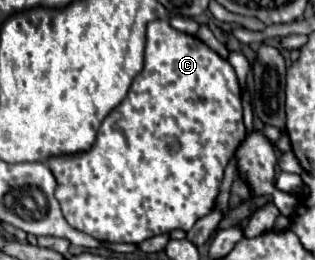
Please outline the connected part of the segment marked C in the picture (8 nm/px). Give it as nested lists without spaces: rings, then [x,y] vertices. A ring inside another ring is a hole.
[[[154,20],[146,32],[144,68],[134,78],[120,106],[102,122],[94,146],[76,156],[48,160],[48,168],[56,178],[54,196],[72,228],[102,242],[140,244],[178,228],[188,232],[196,220],[214,210],[224,168],[244,138],[240,84],[228,60],[220,58],[200,38],[174,30],[168,20]],[[174,142],[180,144],[178,152],[168,148]]]

